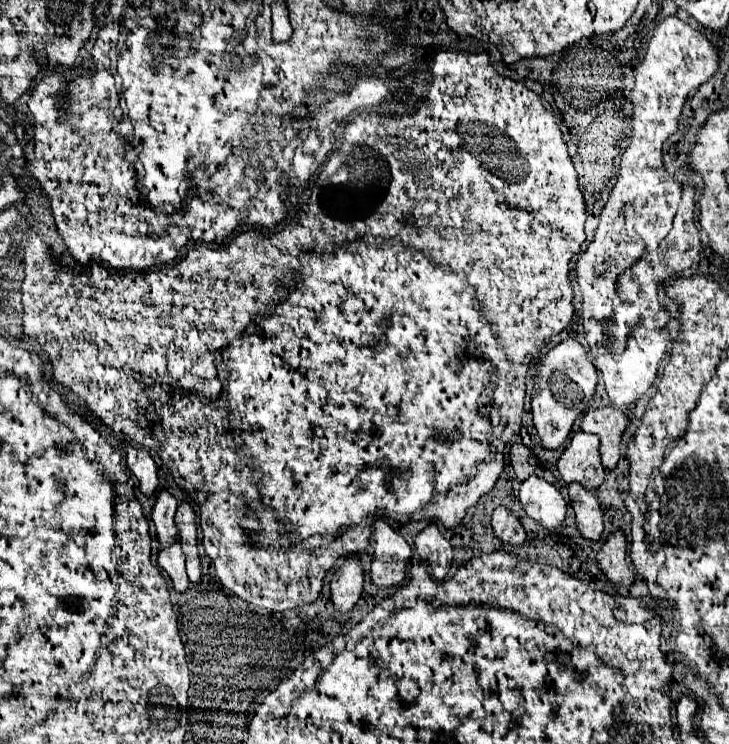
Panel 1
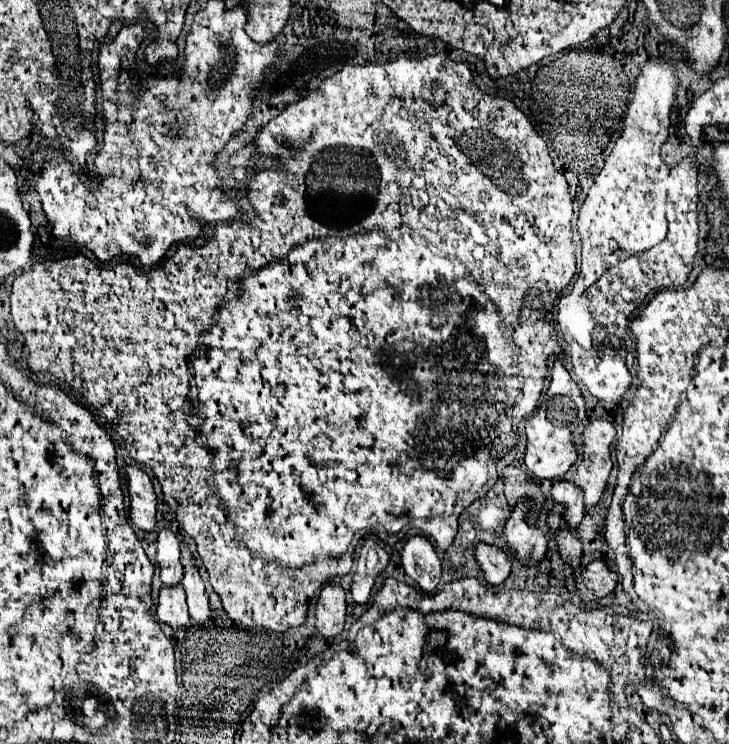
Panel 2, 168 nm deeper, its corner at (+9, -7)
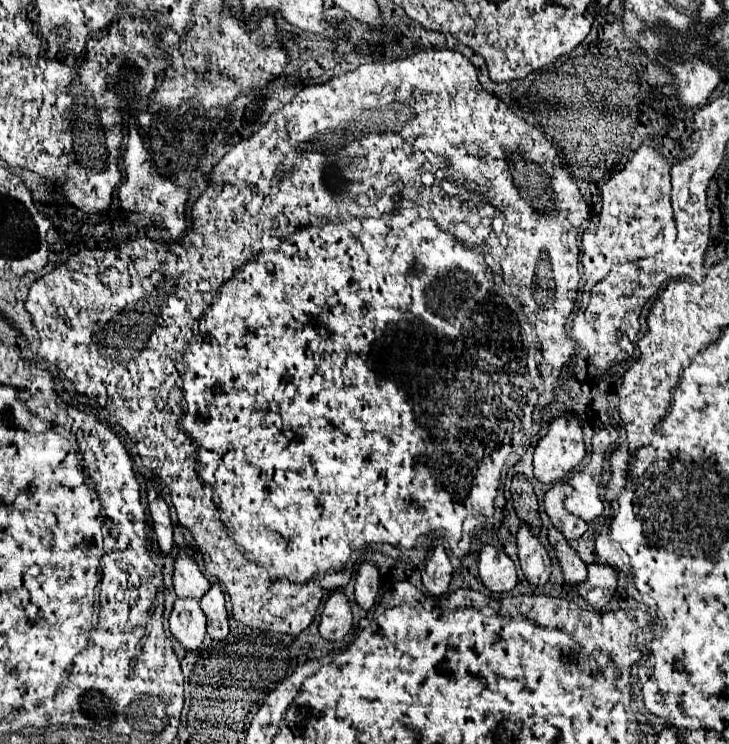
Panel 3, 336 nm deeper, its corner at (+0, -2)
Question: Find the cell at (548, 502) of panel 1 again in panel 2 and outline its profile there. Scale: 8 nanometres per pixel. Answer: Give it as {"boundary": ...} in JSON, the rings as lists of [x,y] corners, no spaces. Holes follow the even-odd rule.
{"boundary":[[[521,499],[505,525],[505,539],[511,543],[511,551],[521,559],[523,565],[537,563],[547,551],[547,537],[537,525],[527,523],[531,499]]]}

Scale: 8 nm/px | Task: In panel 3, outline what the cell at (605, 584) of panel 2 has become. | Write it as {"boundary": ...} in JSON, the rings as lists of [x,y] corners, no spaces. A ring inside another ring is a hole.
{"boundary":[[[590,564],[588,566],[588,580],[578,588],[578,594],[592,606],[592,608],[604,608],[616,590],[616,570],[610,566]]]}

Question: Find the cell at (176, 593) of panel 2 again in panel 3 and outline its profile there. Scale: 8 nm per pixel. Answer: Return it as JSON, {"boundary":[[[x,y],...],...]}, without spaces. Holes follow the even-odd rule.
{"boundary":[[[176,600],[174,610],[170,614],[170,632],[188,652],[202,650],[202,642],[206,638],[206,616],[198,600]]]}

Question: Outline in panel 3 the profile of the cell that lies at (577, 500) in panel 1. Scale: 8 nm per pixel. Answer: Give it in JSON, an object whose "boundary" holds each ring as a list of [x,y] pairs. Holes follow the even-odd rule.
{"boundary":[[[554,526],[548,528],[548,540],[550,540],[552,548],[556,550],[556,558],[562,566],[564,580],[572,586],[580,586],[588,578],[586,564],[578,558],[578,554],[572,550],[572,546],[564,540],[564,536]]]}

